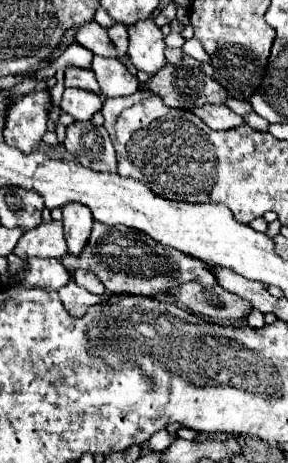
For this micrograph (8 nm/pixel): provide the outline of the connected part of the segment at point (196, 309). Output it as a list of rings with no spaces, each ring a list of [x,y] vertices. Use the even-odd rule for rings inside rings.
[[[189,281],[183,283],[179,289],[169,291],[177,305],[185,307],[193,315],[205,315],[213,321],[223,319],[245,319],[251,311],[251,303],[225,291],[221,285],[215,285],[211,289],[199,287],[199,283]]]

